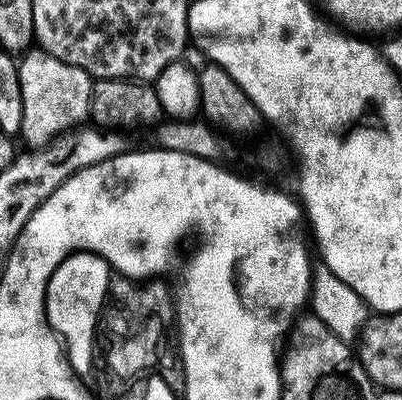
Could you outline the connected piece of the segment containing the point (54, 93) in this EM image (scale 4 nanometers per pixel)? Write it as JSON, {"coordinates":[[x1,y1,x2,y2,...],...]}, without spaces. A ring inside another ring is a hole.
{"coordinates":[[40,47,30,48,20,58,17,70,23,91,23,123,19,137,26,141,26,146,47,145,51,139,82,124,89,117,93,81,87,71,55,59,55,55]]}

